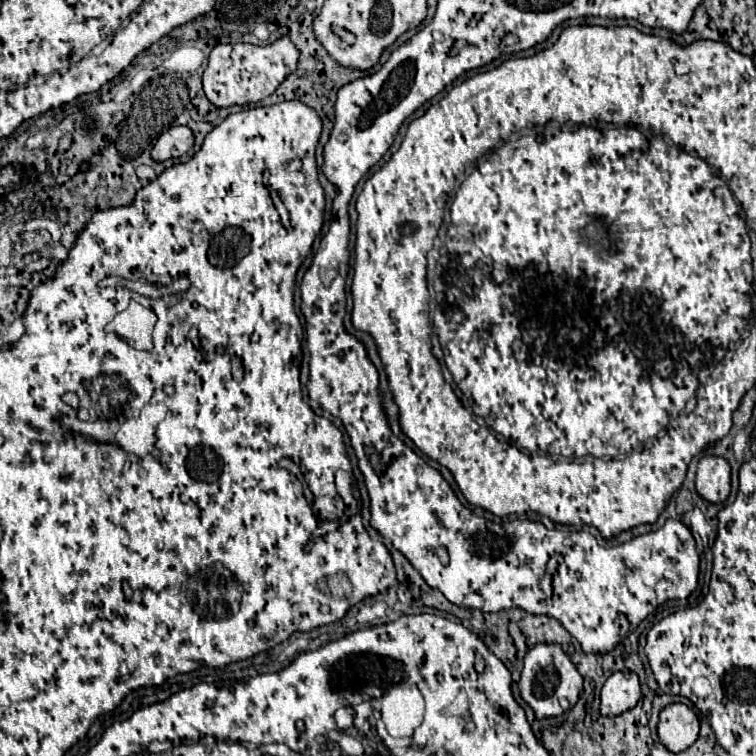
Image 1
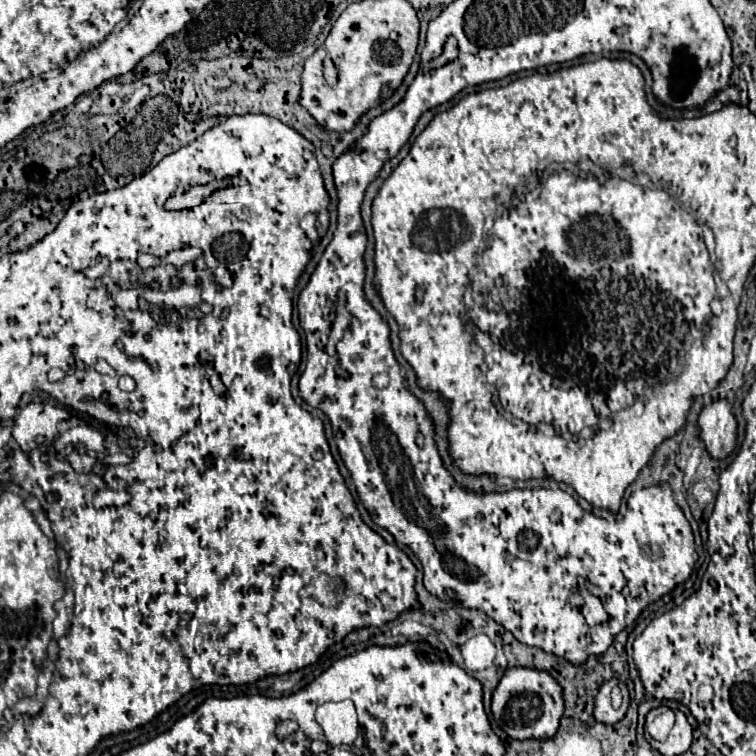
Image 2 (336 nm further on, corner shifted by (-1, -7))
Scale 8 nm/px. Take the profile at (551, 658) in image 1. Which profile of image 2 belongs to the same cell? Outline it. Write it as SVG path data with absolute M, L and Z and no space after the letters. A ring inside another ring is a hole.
M508 668L496 690L492 692L492 718L498 728L504 730L514 740L548 740L556 734L560 726L560 716L564 712L562 688L558 682L540 670L530 668Z

